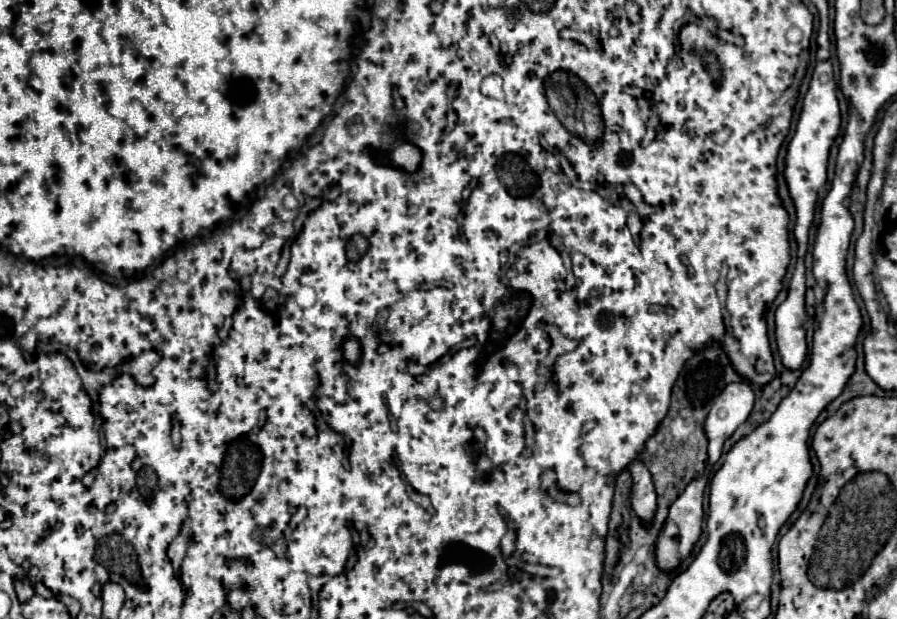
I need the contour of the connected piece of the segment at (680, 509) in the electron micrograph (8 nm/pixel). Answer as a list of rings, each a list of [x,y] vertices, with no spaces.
[[[704,474],[690,482],[683,494],[669,508],[667,520],[679,526],[679,546],[683,558],[689,556],[689,552],[693,550],[695,542],[702,534],[703,496],[707,481],[708,477]]]

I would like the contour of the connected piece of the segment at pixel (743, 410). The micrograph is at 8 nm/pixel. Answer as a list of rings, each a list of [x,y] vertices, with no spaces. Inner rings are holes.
[[[747,382],[730,383],[715,397],[704,424],[708,438],[709,467],[713,466],[713,461],[716,463],[720,459],[725,440],[751,414],[753,400],[755,394]]]

